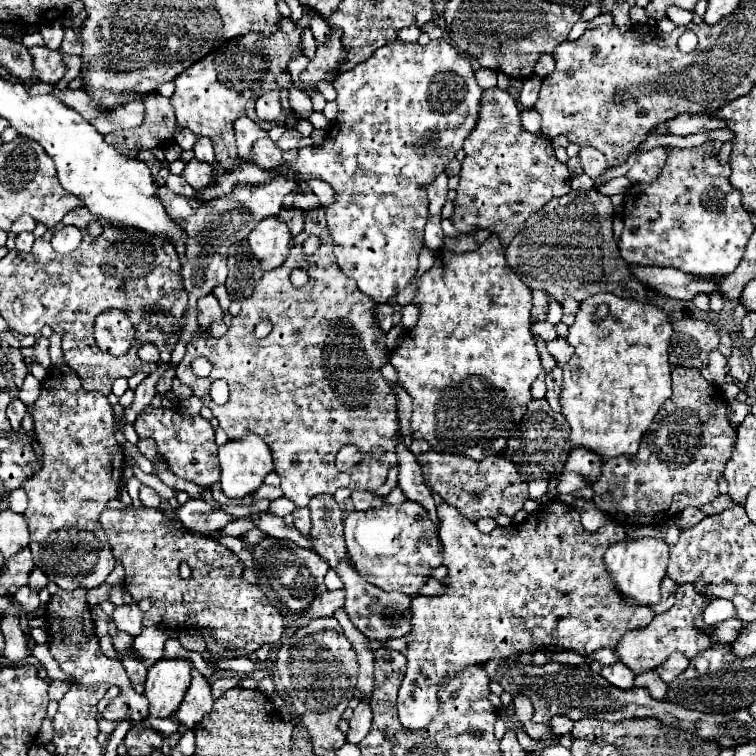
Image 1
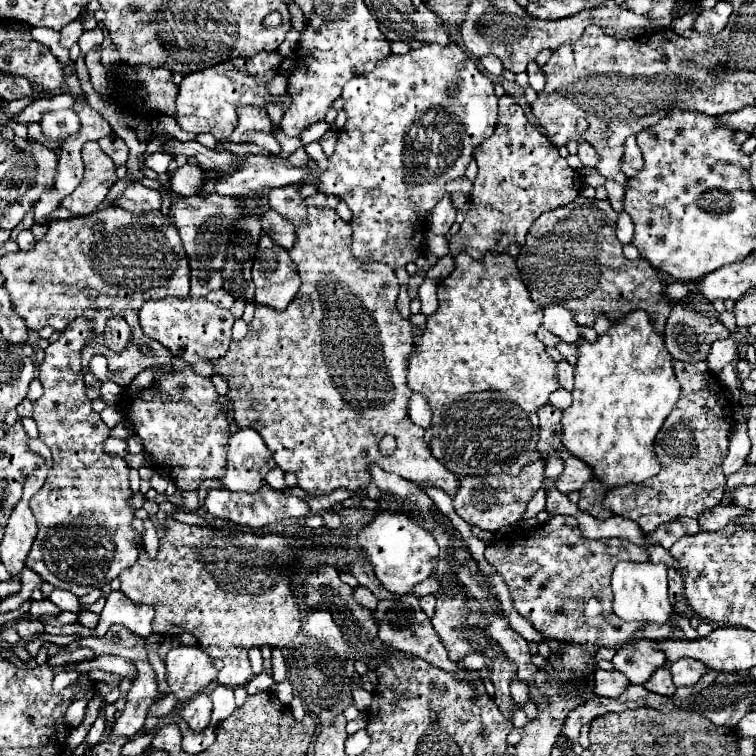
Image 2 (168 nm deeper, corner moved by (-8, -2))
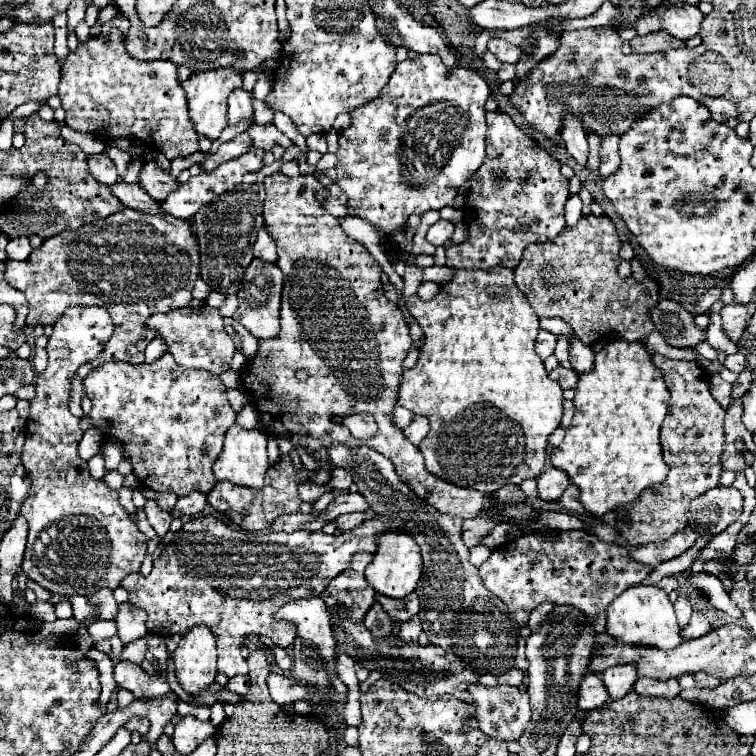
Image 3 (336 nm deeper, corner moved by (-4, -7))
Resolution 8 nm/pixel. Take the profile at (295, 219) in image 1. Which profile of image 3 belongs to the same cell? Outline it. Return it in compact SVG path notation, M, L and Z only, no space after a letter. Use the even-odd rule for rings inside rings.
M262 226L260 232L258 232L258 238L254 242L254 254L260 256L262 260L268 260L268 262L276 262L276 258L278 258L278 254L276 254L276 242L270 236L270 232L268 232L266 226Z

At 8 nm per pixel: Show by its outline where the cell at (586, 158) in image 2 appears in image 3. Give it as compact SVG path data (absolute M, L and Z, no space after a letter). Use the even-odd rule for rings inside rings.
M568 114L568 118L564 120L564 128L562 128L562 138L566 142L566 150L568 154L582 166L586 166L588 160L588 142L586 142L586 132L582 128L582 124Z

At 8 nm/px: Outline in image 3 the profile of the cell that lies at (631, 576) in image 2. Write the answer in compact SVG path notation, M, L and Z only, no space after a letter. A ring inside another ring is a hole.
M630 586L626 588L606 610L608 614L608 634L618 638L624 644L642 644L642 646L656 646L656 648L674 648L682 642L678 620L668 600L668 594L658 586Z

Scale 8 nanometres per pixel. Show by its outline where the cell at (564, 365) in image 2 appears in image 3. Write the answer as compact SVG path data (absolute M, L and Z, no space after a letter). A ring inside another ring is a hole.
M558 368L556 370L556 380L560 382L560 386L566 390L566 388L574 388L576 382L578 382L578 374L574 370L564 370L564 368Z

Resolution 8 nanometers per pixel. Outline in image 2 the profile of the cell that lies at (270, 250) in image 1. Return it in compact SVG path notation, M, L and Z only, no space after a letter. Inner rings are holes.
M262 235L258 243L258 253L252 265L252 281L256 287L254 301L276 311L288 307L300 287L300 277L288 257L288 251L276 247L268 235Z

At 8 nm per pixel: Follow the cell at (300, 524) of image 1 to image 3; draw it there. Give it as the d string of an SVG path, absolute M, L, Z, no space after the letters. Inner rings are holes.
M354 512L354 514L344 514L344 516L338 516L334 522L336 522L336 528L338 530L342 530L342 532L346 532L346 530L352 530L352 528L356 528L358 524L362 524L364 522L364 514L362 512Z

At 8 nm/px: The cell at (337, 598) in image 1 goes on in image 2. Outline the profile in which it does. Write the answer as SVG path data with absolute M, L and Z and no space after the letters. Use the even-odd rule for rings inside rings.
M358 587L356 591L354 591L354 599L358 601L358 603L362 603L366 609L370 609L370 611L376 611L376 605L378 605L378 599L368 591L368 589L364 589L364 587Z

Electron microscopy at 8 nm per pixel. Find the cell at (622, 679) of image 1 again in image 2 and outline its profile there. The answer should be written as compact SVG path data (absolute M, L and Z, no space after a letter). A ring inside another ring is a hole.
M596 669L594 679L596 679L594 693L600 697L618 697L628 687L628 679L614 669L612 671Z

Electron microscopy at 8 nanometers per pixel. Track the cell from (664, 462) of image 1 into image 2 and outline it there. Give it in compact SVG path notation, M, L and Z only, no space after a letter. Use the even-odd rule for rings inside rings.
M674 361L674 373L682 387L680 399L676 401L674 409L666 417L662 429L658 431L656 445L654 445L656 455L662 463L662 471L656 477L652 477L640 485L634 485L630 491L628 491L628 485L624 485L620 489L606 491L606 497L604 497L606 509L610 509L614 515L620 515L624 519L632 519L644 533L652 533L660 525L676 521L680 517L698 519L704 511L710 511L716 505L720 505L724 491L726 491L726 475L722 473L722 461L728 455L728 437L730 437L732 423L734 423L732 421L732 403L728 405L728 395L726 395L724 387L716 381L716 375L708 369L706 361L698 361L698 363ZM728 413L730 413L730 423L728 423ZM680 457L694 457L694 461L688 463L686 459L680 459ZM628 511L630 511L630 515L628 515Z

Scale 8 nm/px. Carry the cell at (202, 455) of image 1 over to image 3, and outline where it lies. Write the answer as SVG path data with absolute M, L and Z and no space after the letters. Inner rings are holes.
M164 354L152 364L132 366L128 362L106 362L92 370L84 380L86 394L92 401L89 413L93 427L100 428L108 438L122 442L126 456L132 460L134 474L140 482L162 494L188 496L192 490L210 492L216 484L212 466L224 446L224 436L236 420L236 412L226 400L226 388L218 376L204 370L188 370L176 366L172 354Z

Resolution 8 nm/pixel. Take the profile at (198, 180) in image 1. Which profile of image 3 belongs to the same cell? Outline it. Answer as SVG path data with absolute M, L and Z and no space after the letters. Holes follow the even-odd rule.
M156 162L144 164L144 168L138 176L138 182L156 200L168 198L168 194L172 194L172 190L176 190L176 186L180 186L180 182L176 178L172 178L172 174L168 170L158 168Z

